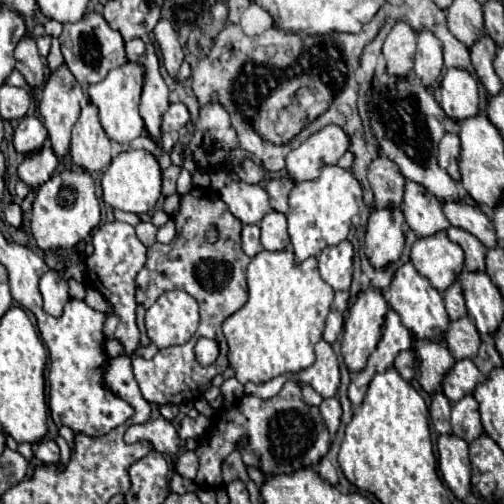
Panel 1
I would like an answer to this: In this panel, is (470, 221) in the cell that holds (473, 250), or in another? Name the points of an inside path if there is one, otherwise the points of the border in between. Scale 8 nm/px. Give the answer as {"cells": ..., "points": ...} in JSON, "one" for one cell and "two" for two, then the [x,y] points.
{"cells":"two","points":[[451,225],[472,234],[487,249]]}

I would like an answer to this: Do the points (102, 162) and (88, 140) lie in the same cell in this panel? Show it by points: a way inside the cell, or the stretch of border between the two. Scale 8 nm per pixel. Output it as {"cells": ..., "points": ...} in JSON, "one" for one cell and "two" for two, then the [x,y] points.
{"cells":"one","points":[[91,153]]}

